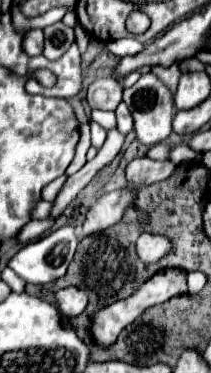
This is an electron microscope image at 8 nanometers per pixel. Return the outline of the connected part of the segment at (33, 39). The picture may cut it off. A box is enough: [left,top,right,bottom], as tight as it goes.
[24,29,44,55]

